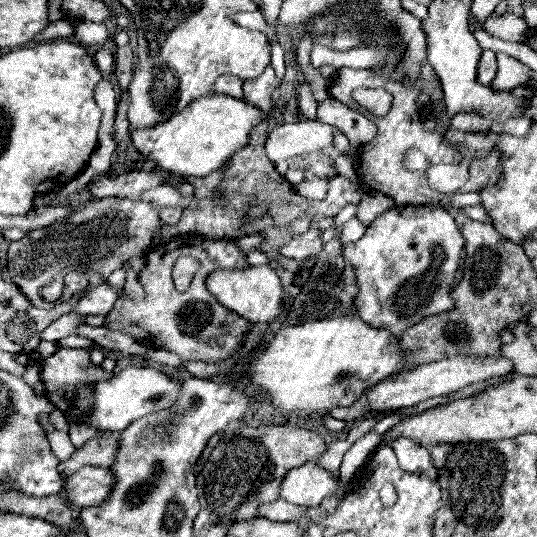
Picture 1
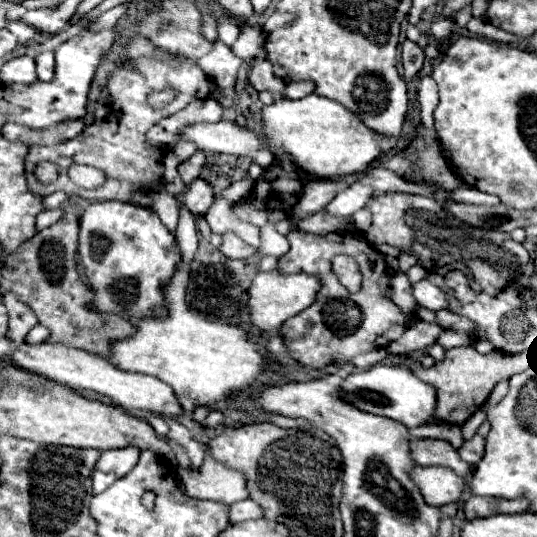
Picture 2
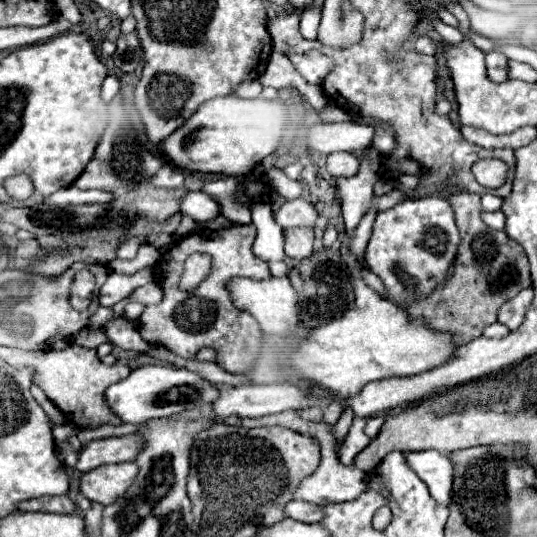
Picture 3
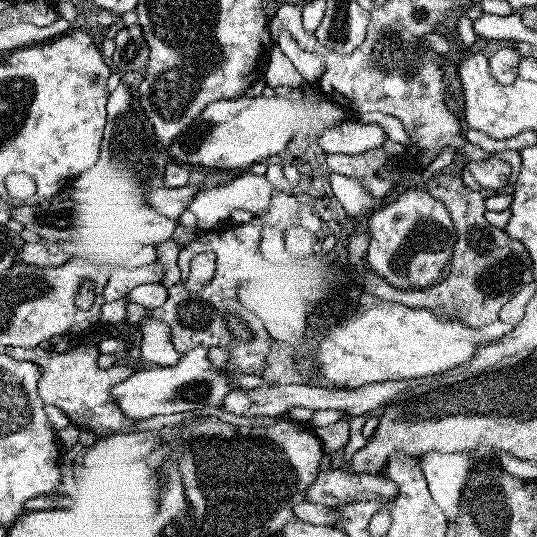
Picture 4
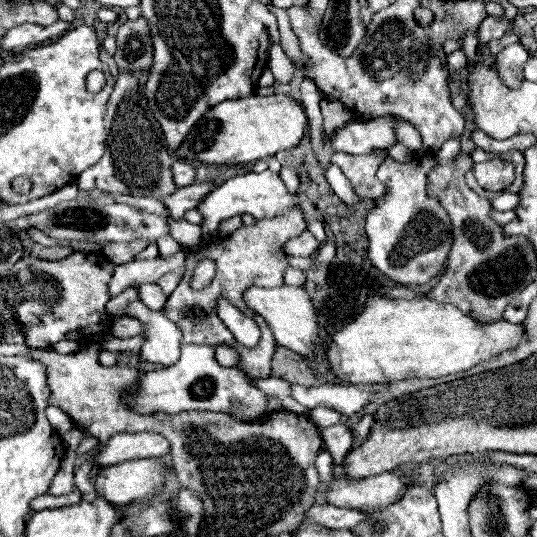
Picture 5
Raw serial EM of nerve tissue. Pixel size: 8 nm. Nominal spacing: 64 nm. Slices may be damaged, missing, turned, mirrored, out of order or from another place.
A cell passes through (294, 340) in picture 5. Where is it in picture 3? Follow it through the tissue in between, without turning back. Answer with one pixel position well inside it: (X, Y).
(274, 304)

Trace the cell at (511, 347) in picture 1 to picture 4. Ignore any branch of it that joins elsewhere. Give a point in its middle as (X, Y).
(513, 313)

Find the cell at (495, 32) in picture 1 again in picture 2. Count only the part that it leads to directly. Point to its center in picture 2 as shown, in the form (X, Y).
(22, 32)

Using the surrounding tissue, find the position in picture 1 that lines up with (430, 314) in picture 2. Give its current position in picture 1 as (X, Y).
(106, 314)

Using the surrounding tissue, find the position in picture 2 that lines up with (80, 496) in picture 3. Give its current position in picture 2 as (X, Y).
(456, 496)

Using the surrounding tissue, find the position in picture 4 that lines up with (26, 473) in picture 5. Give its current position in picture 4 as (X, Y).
(26, 473)

